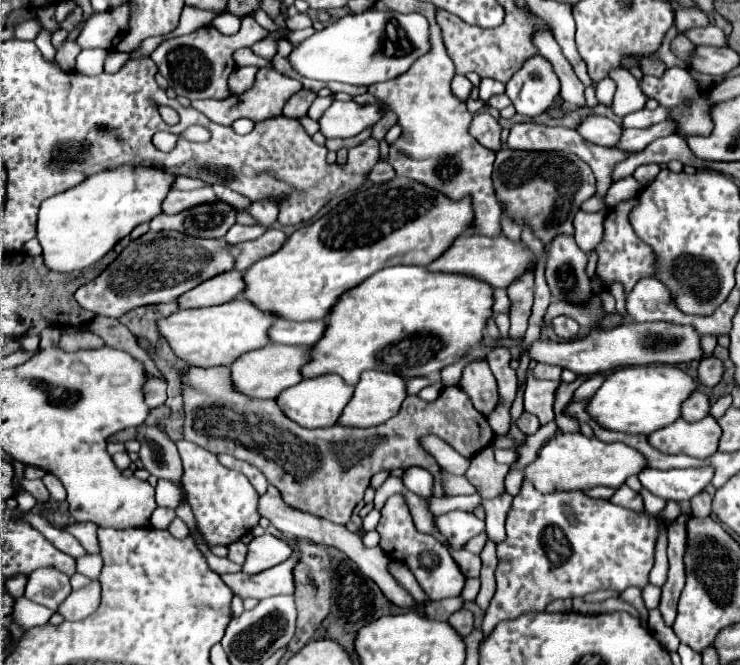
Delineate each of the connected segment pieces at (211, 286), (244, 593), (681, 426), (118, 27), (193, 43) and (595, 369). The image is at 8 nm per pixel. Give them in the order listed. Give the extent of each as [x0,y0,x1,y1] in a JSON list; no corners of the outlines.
[[177,272,241,308],[223,556,297,600],[649,414,721,460],[79,4,129,50],[151,16,267,100],[527,322,701,376]]

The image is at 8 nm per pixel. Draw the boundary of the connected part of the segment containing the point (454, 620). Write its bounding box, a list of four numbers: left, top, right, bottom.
[449,608,473,636]

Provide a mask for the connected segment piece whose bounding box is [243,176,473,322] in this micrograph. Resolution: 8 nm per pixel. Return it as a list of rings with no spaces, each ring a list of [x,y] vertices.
[[[397,176],[391,182],[371,186],[369,190],[361,190],[355,196],[341,200],[329,214],[295,230],[275,254],[257,260],[247,272],[243,272],[243,298],[257,306],[261,312],[285,320],[321,320],[329,314],[329,308],[345,290],[361,284],[371,274],[397,264],[427,266],[437,256],[441,256],[441,252],[445,252],[445,248],[449,248],[449,244],[461,232],[469,230],[471,222],[473,208],[469,198],[453,202],[447,196],[441,196],[441,192],[433,192],[423,184]]]

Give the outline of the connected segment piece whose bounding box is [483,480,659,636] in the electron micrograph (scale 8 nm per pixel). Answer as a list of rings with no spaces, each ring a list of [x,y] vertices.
[[[527,480],[521,492],[513,498],[513,508],[507,520],[507,538],[497,544],[497,592],[485,612],[483,634],[487,636],[501,620],[511,620],[531,610],[545,610],[545,606],[559,598],[585,596],[597,590],[623,592],[629,586],[645,588],[649,584],[649,570],[653,568],[653,552],[659,526],[649,514],[635,514],[627,508],[611,504],[611,500],[589,498],[585,492],[553,492],[549,496],[537,492]]]

